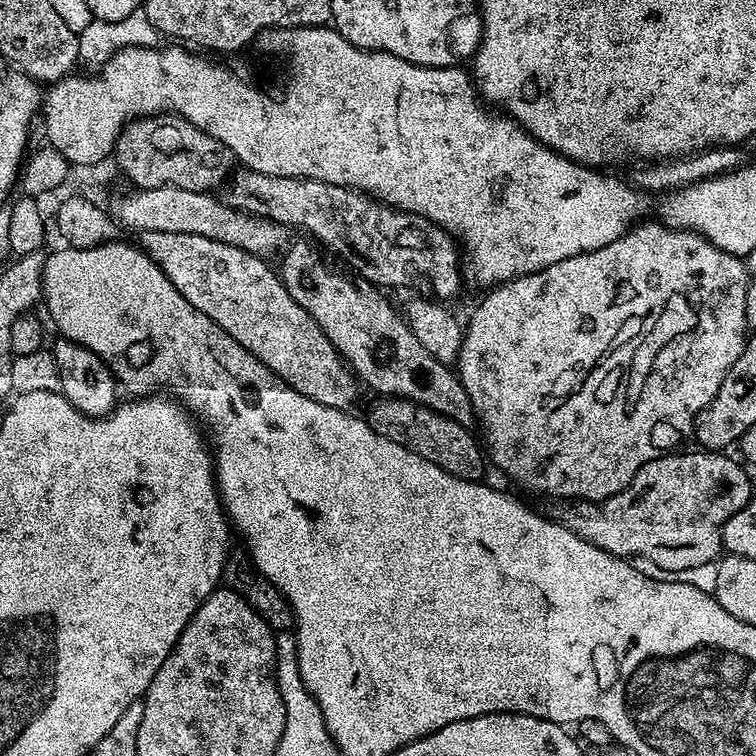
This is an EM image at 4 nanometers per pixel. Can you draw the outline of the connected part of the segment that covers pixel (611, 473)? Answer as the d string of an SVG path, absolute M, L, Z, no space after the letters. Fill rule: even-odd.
M659 222L644 223L637 223L610 242L610 246L602 246L602 250L590 250L586 254L554 262L554 266L546 266L546 270L497 284L473 310L463 329L464 340L454 368L470 398L475 419L478 424L480 420L480 428L484 431L482 440L486 445L487 459L491 463L493 460L510 479L548 496L561 496L564 502L608 500L627 488L646 462L679 449L683 445L680 443L693 435L696 417L718 394L730 366L738 362L750 335L746 322L746 290L750 275L745 261L718 250L718 246L697 232L683 232L680 228L669 228Z

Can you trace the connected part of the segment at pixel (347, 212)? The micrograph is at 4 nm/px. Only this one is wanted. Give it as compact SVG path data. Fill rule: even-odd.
M240 170L231 177L227 188L226 202L229 206L237 208L240 212L249 212L251 216L272 220L289 230L301 228L302 231L309 232L314 239L321 240L334 255L341 256L353 268L351 271L359 279L367 280L369 285L379 286L384 290L400 288L403 284L410 283L412 276L417 276L428 283L429 290L433 292L431 295L437 301L448 302L451 296L456 296L460 292L462 256L458 251L457 241L453 240L450 233L418 214L391 208L388 204L375 200L373 196L358 191L357 188L327 184L318 178L271 176Z

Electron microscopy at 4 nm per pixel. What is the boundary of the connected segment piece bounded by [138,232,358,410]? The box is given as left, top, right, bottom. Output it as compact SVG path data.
M142 232L138 236L138 244L163 270L166 278L174 282L174 290L178 290L178 294L182 294L182 298L186 298L186 302L190 302L194 310L202 310L206 318L222 326L222 330L226 330L226 334L230 334L230 338L234 338L238 346L258 357L269 370L278 374L278 378L282 378L282 382L298 390L298 394L306 394L306 398L322 402L322 406L334 406L345 410L353 407L358 381L352 369L336 351L330 338L326 338L318 322L314 322L314 318L310 318L310 314L306 314L306 310L302 310L302 306L298 306L298 302L290 298L279 271L273 265L271 268L268 265L271 263L265 257L255 256L238 246L230 246L226 242L218 242L202 234Z

